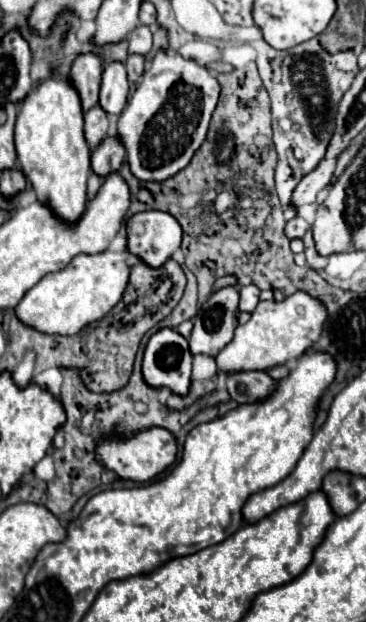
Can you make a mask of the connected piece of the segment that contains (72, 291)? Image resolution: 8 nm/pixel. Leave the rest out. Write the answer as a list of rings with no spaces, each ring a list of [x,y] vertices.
[[[106,249],[104,253],[98,253],[98,255],[76,255],[62,271],[44,275],[24,295],[24,299],[16,305],[18,321],[26,327],[32,327],[32,329],[36,329],[40,333],[48,333],[48,335],[76,335],[76,333],[80,333],[80,329],[84,329],[86,325],[102,319],[120,301],[120,297],[126,289],[126,283],[128,283],[126,255],[128,255],[128,251],[116,253],[116,251],[110,251],[110,249]]]

